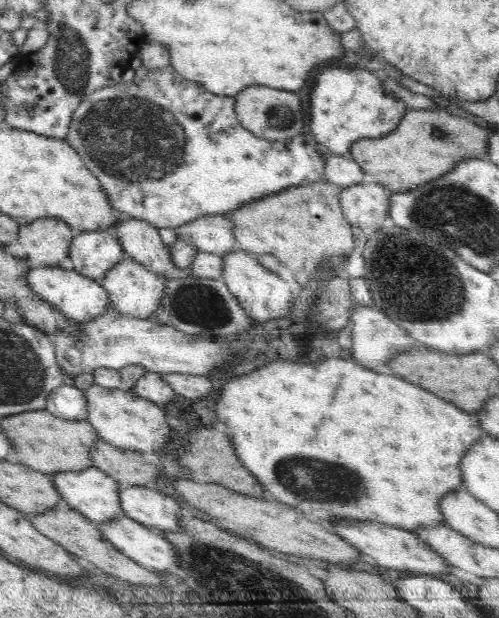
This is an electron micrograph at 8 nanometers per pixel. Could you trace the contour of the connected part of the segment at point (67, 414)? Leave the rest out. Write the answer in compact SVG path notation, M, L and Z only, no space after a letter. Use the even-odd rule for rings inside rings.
M69 380L52 391L45 409L50 414L66 420L86 420L88 415L84 391Z

